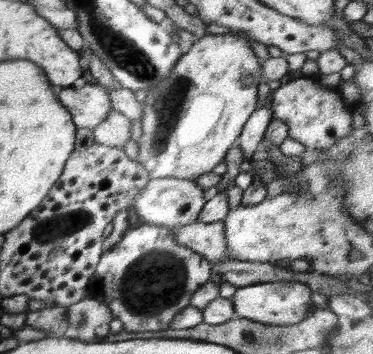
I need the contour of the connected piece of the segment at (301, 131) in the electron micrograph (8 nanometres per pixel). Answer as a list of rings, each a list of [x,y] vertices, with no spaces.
[[[303,76],[286,84],[276,84],[271,97],[273,118],[283,120],[288,125],[289,140],[303,144],[307,149],[330,148],[354,129],[353,112],[346,107],[337,90],[323,87],[311,77]]]

